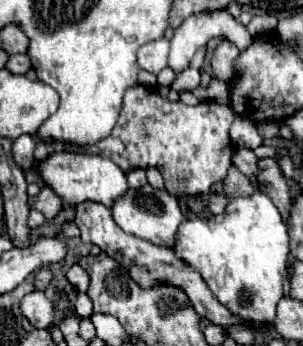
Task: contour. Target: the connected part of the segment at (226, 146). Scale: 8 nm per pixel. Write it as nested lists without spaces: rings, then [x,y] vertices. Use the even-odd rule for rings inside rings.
[[[136,84],[124,94],[124,106],[112,134],[92,146],[74,144],[44,144],[38,142],[34,150],[36,160],[46,160],[56,152],[76,152],[76,154],[96,154],[110,158],[124,172],[132,168],[156,166],[164,174],[166,190],[176,198],[208,194],[210,188],[224,180],[232,164],[232,142],[228,136],[230,124],[234,122],[234,112],[226,104],[200,102],[196,106],[186,106],[180,100],[170,102],[156,94],[154,90]]]

